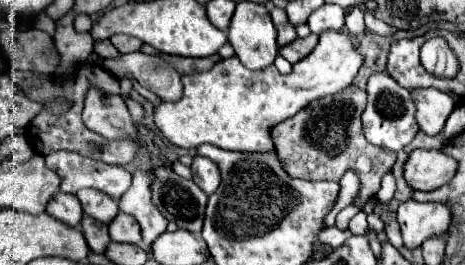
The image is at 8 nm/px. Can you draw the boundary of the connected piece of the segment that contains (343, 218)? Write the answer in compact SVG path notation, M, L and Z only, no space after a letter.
M352 204L352 206L344 208L344 210L336 216L336 226L338 226L340 230L346 230L346 228L348 228L350 218L352 218L354 214L358 214L358 212L360 212L360 206L356 206L356 204Z

